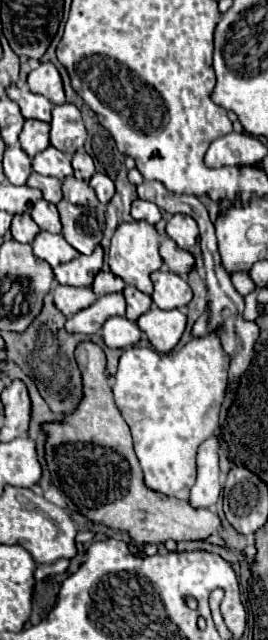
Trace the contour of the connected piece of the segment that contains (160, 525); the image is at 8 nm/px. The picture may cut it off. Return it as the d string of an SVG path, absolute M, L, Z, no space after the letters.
M82 341L74 353L78 369L82 371L82 401L72 413L66 413L62 421L42 425L46 433L44 457L50 469L50 483L64 495L68 509L104 527L126 531L136 545L164 543L168 539L204 539L218 531L220 519L216 513L192 509L188 501L164 497L144 487L130 429L112 399L104 351L92 341Z

